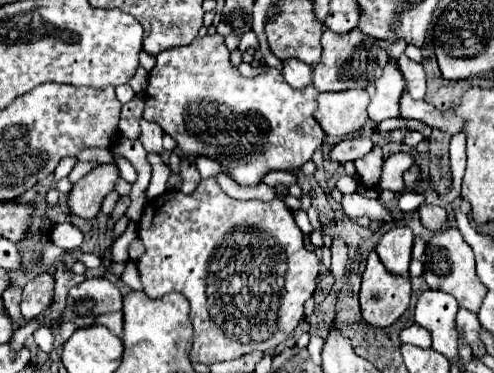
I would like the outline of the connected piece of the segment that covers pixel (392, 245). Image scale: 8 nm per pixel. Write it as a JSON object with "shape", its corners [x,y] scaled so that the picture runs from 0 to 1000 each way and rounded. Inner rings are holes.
{"shape":[[[802,609],[789,614],[769,651],[761,657],[761,678],[769,684],[769,700],[781,721],[789,721],[794,737],[826,743],[826,716],[834,700],[834,657],[838,630],[826,609]]]}

